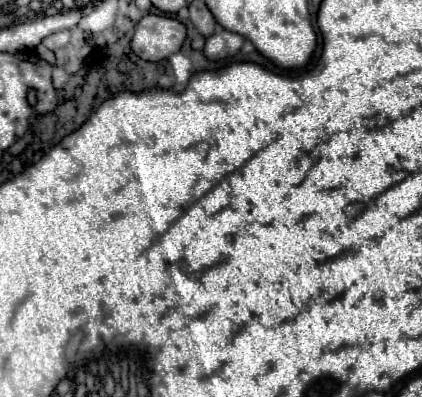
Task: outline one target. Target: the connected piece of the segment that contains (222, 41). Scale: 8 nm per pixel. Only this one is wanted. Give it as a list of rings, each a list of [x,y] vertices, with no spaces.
[[[222,29],[222,31],[214,33],[210,39],[206,39],[204,55],[210,61],[228,61],[230,57],[234,57],[240,51],[242,43],[244,43],[242,35]]]

